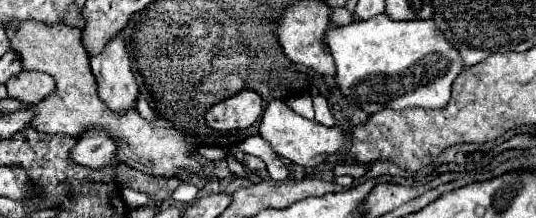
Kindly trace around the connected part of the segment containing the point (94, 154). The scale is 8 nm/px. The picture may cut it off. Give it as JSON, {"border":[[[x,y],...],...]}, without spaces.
{"border":[[[88,130],[78,138],[78,144],[72,148],[72,160],[92,168],[104,166],[104,162],[108,162],[108,158],[112,158],[114,154],[116,144],[112,144],[112,138],[102,130]]]}

